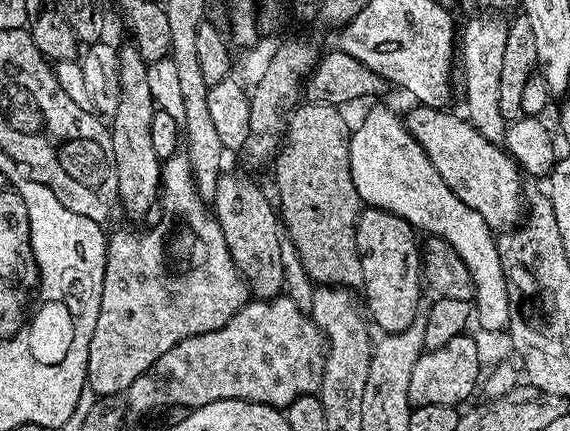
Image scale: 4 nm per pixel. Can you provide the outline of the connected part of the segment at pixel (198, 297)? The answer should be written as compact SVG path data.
M176 154L169 157L168 160L162 161L162 166L161 209L163 208L163 213L160 214L159 221L147 233L130 232L127 228L121 229L120 232L112 231L107 241L107 261L101 290L101 306L97 326L93 326L93 338L89 338L89 358L87 359L87 385L95 391L96 397L126 393L132 382L141 374L145 374L145 370L149 370L149 366L153 366L153 362L157 362L157 358L161 358L161 354L165 354L165 350L173 350L173 346L177 346L177 342L181 342L185 338L205 334L209 330L217 330L221 326L225 326L225 322L229 322L229 318L233 318L233 314L237 314L237 310L241 310L249 300L247 281L237 270L237 266L229 254L229 246L225 246L225 234L219 223L215 221L208 201L197 190L189 158L186 154Z

